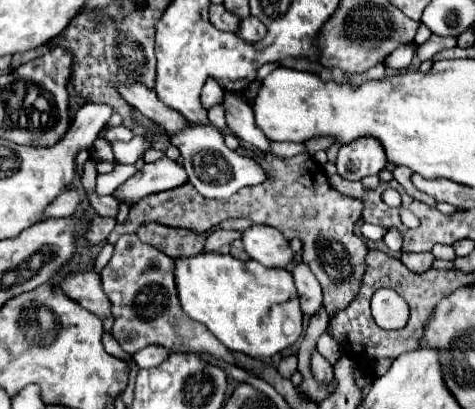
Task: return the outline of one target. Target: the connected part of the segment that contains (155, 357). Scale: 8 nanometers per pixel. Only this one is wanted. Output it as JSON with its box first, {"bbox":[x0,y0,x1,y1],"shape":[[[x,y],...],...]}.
{"bbox":[135,347,167,369],"shape":[[[147,347],[139,353],[135,353],[135,363],[141,367],[141,369],[147,369],[147,367],[157,367],[161,365],[165,359],[167,359],[167,351],[161,349],[161,347]]]}

